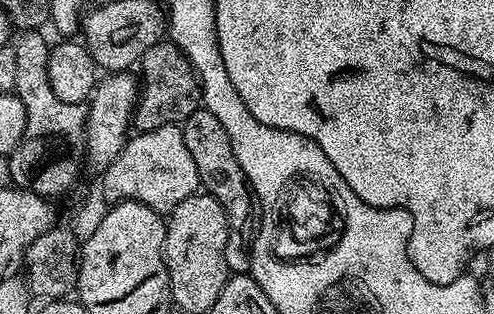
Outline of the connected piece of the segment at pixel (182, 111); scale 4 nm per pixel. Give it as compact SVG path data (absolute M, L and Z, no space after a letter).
M163 41L149 47L140 60L140 90L134 105L133 126L139 132L151 131L157 127L180 125L193 111L200 107L198 74L192 69L188 57L176 44Z

